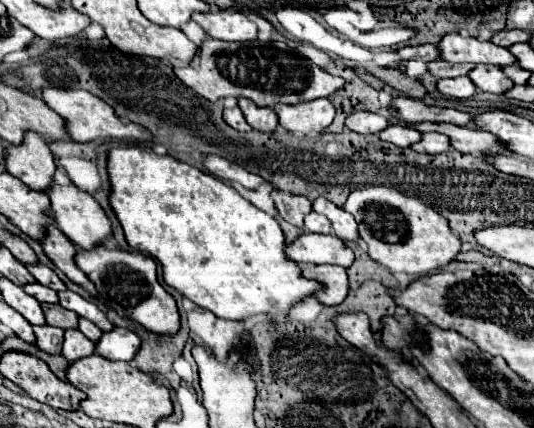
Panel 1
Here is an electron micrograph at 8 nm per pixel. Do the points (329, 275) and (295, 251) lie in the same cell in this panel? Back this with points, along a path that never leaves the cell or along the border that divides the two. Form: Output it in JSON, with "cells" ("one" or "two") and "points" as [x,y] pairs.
{"cells":"two","points":[[302,264],[311,263],[312,265],[337,265],[342,266],[346,269]]}

